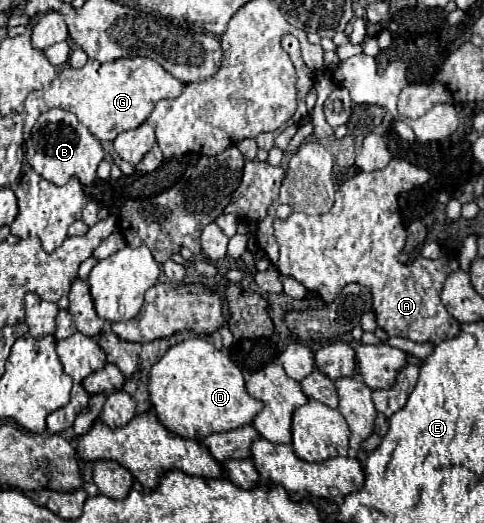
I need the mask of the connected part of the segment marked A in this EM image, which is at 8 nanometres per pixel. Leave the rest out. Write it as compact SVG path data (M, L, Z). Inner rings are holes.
M393 158L387 164L387 168L375 172L359 172L353 178L349 178L345 184L341 184L341 188L337 190L337 200L327 214L307 216L303 212L291 212L291 216L285 220L277 218L273 222L275 240L281 248L277 270L281 274L293 276L301 284L305 284L307 290L321 295L326 304L333 302L349 282L357 282L369 288L373 296L373 312L377 316L377 324L389 336L401 336L413 342L429 342L429 344L439 344L451 336L457 336L459 322L441 304L443 280L459 268L457 258L453 256L443 256L437 260L417 258L409 266L401 264L397 258L405 244L405 228L401 224L401 216L397 210L399 208L397 194L423 185L427 180L429 180L428 170L417 168L405 160Z

